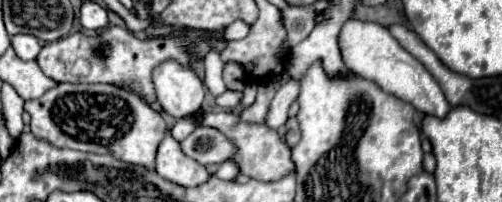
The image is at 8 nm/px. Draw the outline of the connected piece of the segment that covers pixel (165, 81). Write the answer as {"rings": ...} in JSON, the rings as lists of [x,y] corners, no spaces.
{"rings":[[[167,59],[155,67],[153,85],[157,101],[175,119],[197,111],[205,97],[205,85],[197,71],[175,59]]]}

